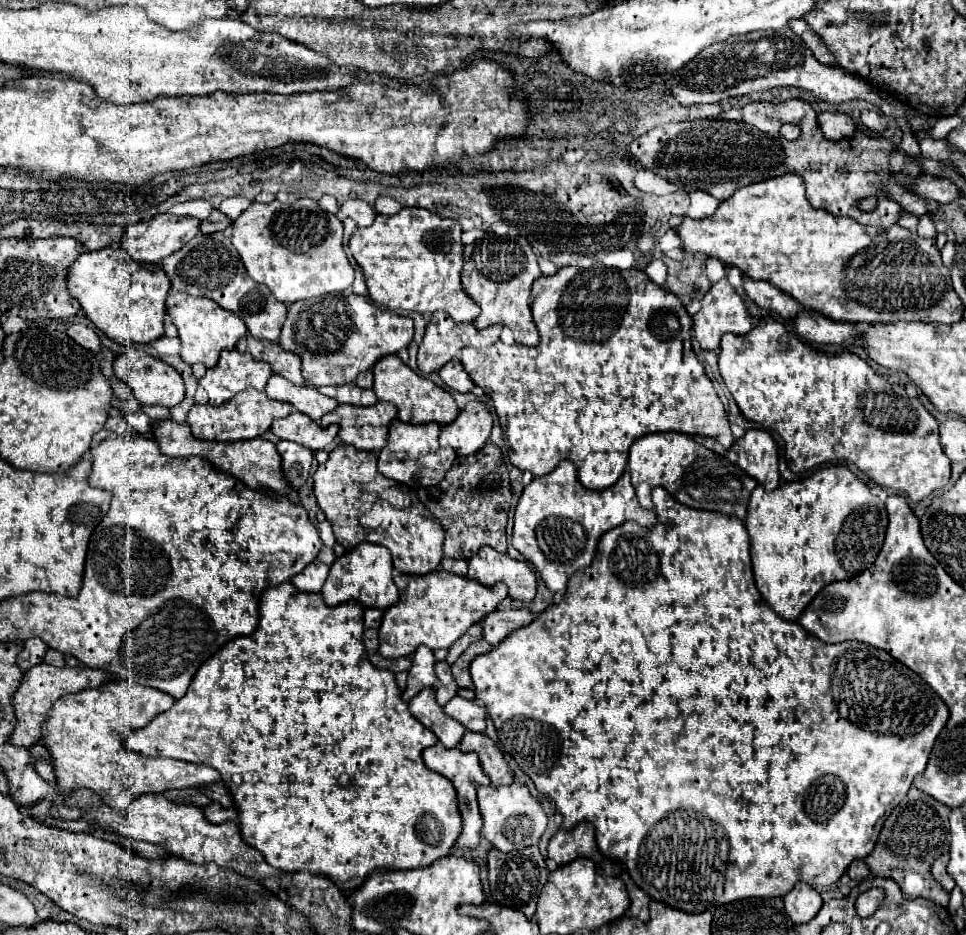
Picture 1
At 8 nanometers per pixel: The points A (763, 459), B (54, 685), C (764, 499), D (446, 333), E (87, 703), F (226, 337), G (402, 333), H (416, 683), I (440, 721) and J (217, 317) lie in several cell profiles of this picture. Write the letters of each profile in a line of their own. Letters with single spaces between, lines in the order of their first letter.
A
B
C
D
E
F J
G
H
I

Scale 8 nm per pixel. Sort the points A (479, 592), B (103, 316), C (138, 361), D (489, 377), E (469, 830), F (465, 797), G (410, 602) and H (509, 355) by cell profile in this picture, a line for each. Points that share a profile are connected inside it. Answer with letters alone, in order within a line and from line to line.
A G
B
C
D H
E F

